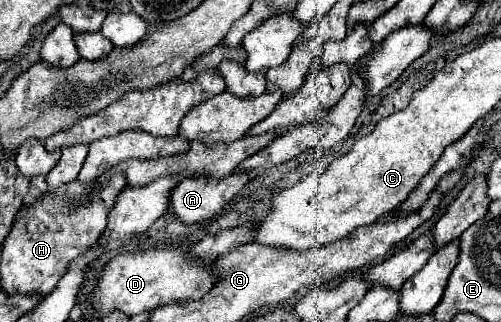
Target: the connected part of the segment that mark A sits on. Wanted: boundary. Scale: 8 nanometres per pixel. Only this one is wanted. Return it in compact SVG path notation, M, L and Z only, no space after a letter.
M229 174L221 180L203 180L203 178L183 178L169 194L169 210L177 216L183 224L197 224L205 220L213 220L221 214L225 204L243 188L243 184L249 180L247 174Z

